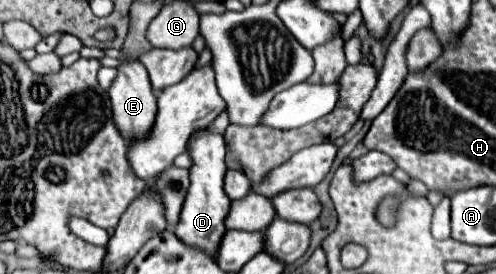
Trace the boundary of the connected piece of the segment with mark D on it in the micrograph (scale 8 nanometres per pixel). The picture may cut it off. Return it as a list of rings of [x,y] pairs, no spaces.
[[[211,128],[197,130],[187,144],[187,154],[191,156],[191,162],[193,162],[189,168],[191,186],[189,186],[189,192],[187,192],[187,198],[183,204],[181,220],[175,226],[175,234],[191,246],[205,248],[205,252],[211,258],[215,258],[219,240],[225,234],[223,220],[225,220],[225,216],[229,212],[229,204],[231,204],[229,196],[223,190],[223,176],[227,172],[227,166],[223,160],[225,158],[225,140],[223,140],[223,136],[217,136],[217,132],[213,132]]]

